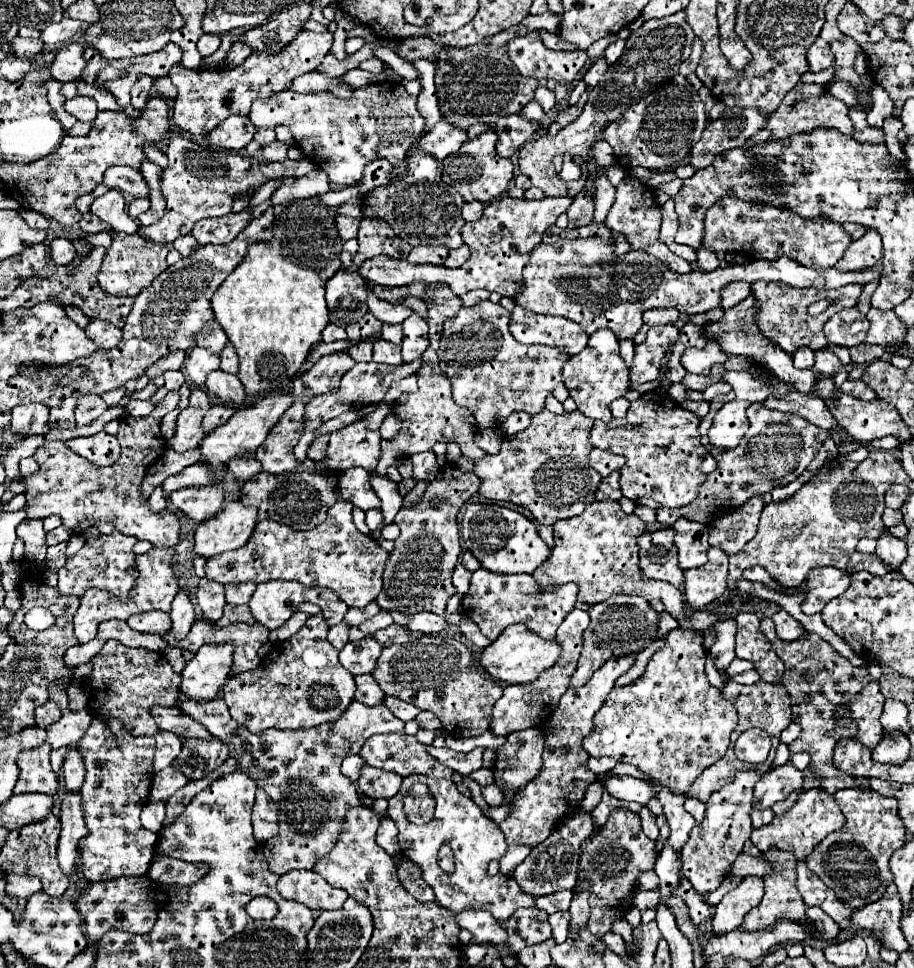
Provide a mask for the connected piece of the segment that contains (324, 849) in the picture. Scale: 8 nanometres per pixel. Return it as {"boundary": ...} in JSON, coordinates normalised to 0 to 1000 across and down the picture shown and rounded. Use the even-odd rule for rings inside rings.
{"boundary":[[[233,721],[231,725],[200,723],[196,733],[211,744],[220,746],[224,754],[251,769],[251,781],[261,787],[261,793],[279,804],[281,812],[292,816],[301,826],[307,847],[305,864],[290,870],[290,884],[301,903],[314,903],[316,899],[340,899],[353,882],[362,880],[364,870],[371,866],[375,845],[384,833],[395,831],[388,808],[371,798],[377,781],[395,775],[397,767],[406,758],[439,756],[441,746],[423,733],[423,729],[399,729],[384,725],[380,736],[367,746],[356,746],[353,750],[338,754],[288,754],[283,758],[272,756],[268,750],[259,748],[246,723]]]}

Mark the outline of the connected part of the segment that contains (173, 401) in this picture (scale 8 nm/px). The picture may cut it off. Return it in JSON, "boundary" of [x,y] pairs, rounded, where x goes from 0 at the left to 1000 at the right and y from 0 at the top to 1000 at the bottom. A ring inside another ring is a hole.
{"boundary":[[[189,403],[172,417],[172,421],[163,430],[146,432],[137,428],[130,434],[128,448],[128,455],[132,459],[132,473],[117,483],[97,479],[93,473],[78,467],[71,457],[49,457],[36,471],[43,479],[43,488],[27,494],[30,535],[51,535],[56,531],[62,531],[67,533],[69,543],[73,543],[80,552],[91,552],[106,539],[121,539],[130,550],[148,554],[152,558],[161,558],[170,566],[191,564],[196,560],[198,545],[196,533],[185,525],[167,529],[154,508],[154,498],[165,477],[172,477],[183,465],[183,457],[174,444],[174,438],[183,426],[194,421],[194,417],[196,405]]]}

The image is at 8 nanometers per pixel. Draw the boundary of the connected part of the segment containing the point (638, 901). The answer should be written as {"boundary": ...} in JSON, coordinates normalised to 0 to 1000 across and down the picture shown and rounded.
{"boundary":[[[717,917],[717,919],[706,919],[706,921],[697,921],[695,928],[693,928],[695,936],[697,936],[701,942],[708,940],[708,938],[717,938],[719,930],[721,930],[721,919],[719,919],[719,917]]]}

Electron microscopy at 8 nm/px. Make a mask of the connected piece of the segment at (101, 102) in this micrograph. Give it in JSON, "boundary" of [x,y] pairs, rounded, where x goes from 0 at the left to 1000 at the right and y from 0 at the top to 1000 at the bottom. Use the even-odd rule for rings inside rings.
{"boundary":[[[84,83],[84,89],[86,89],[86,97],[93,97],[93,99],[102,101],[102,103],[106,105],[108,114],[130,114],[130,107],[126,105],[126,101],[124,101],[117,93],[97,89],[97,87],[93,87],[91,83]]]}

